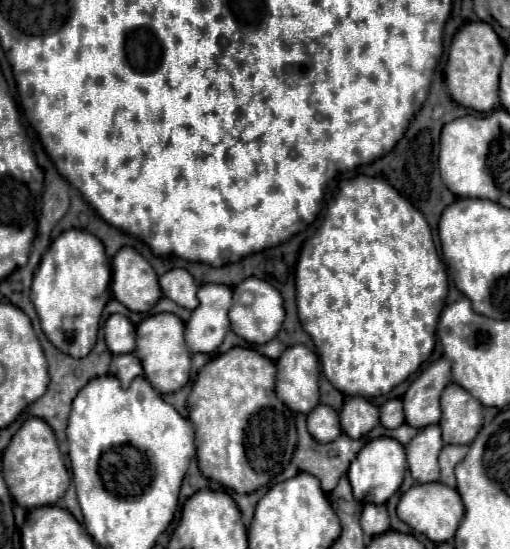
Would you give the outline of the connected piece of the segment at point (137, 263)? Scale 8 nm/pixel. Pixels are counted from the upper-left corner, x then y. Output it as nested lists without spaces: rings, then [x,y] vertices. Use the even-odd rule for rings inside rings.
[[[123,247],[113,257],[113,297],[129,311],[145,313],[161,299],[157,273],[131,247]]]

